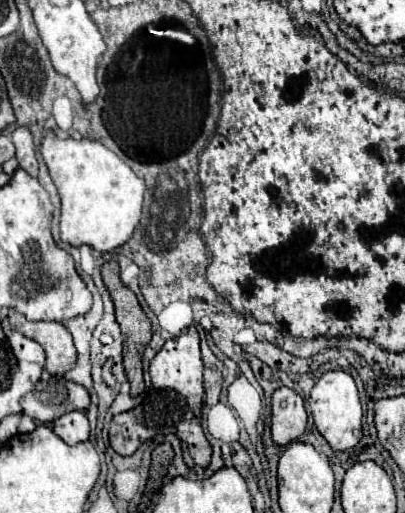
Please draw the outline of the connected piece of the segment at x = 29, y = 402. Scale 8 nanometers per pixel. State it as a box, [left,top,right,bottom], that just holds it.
[21,373,89,423]

